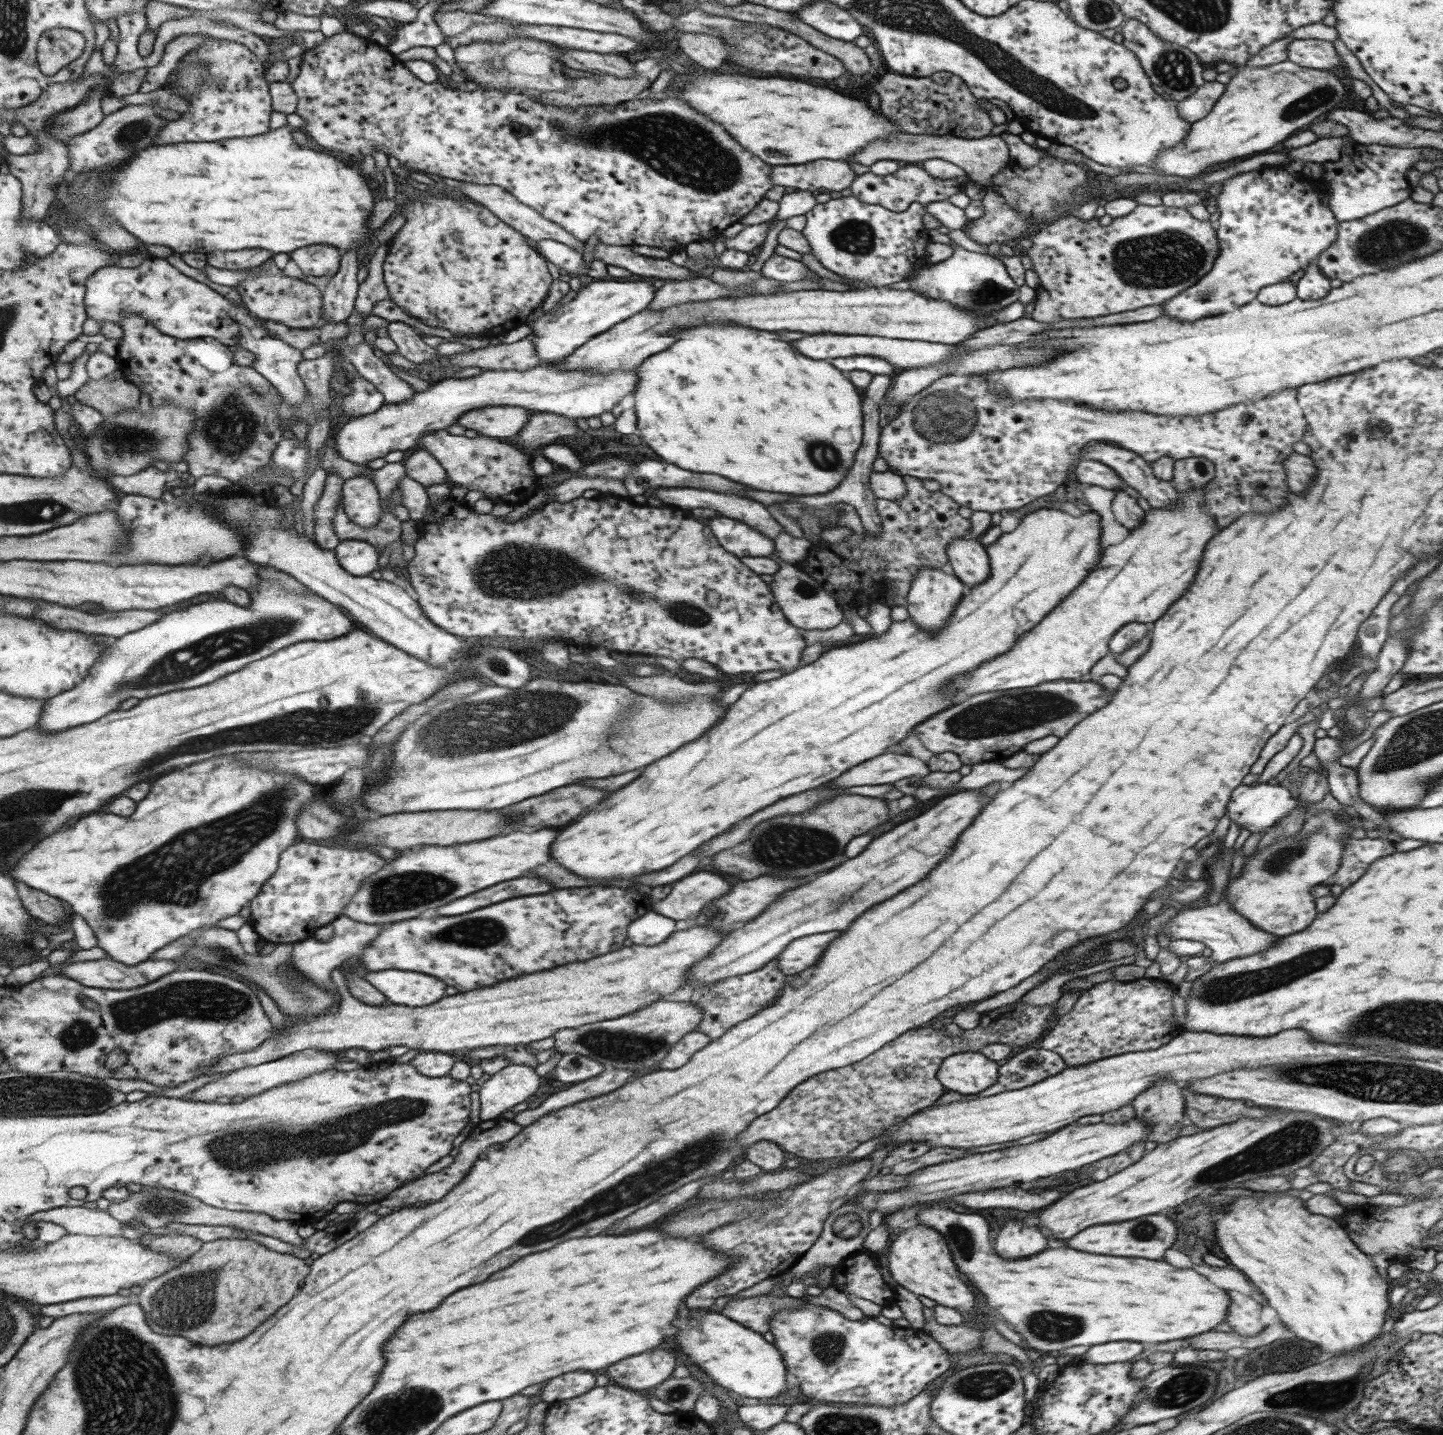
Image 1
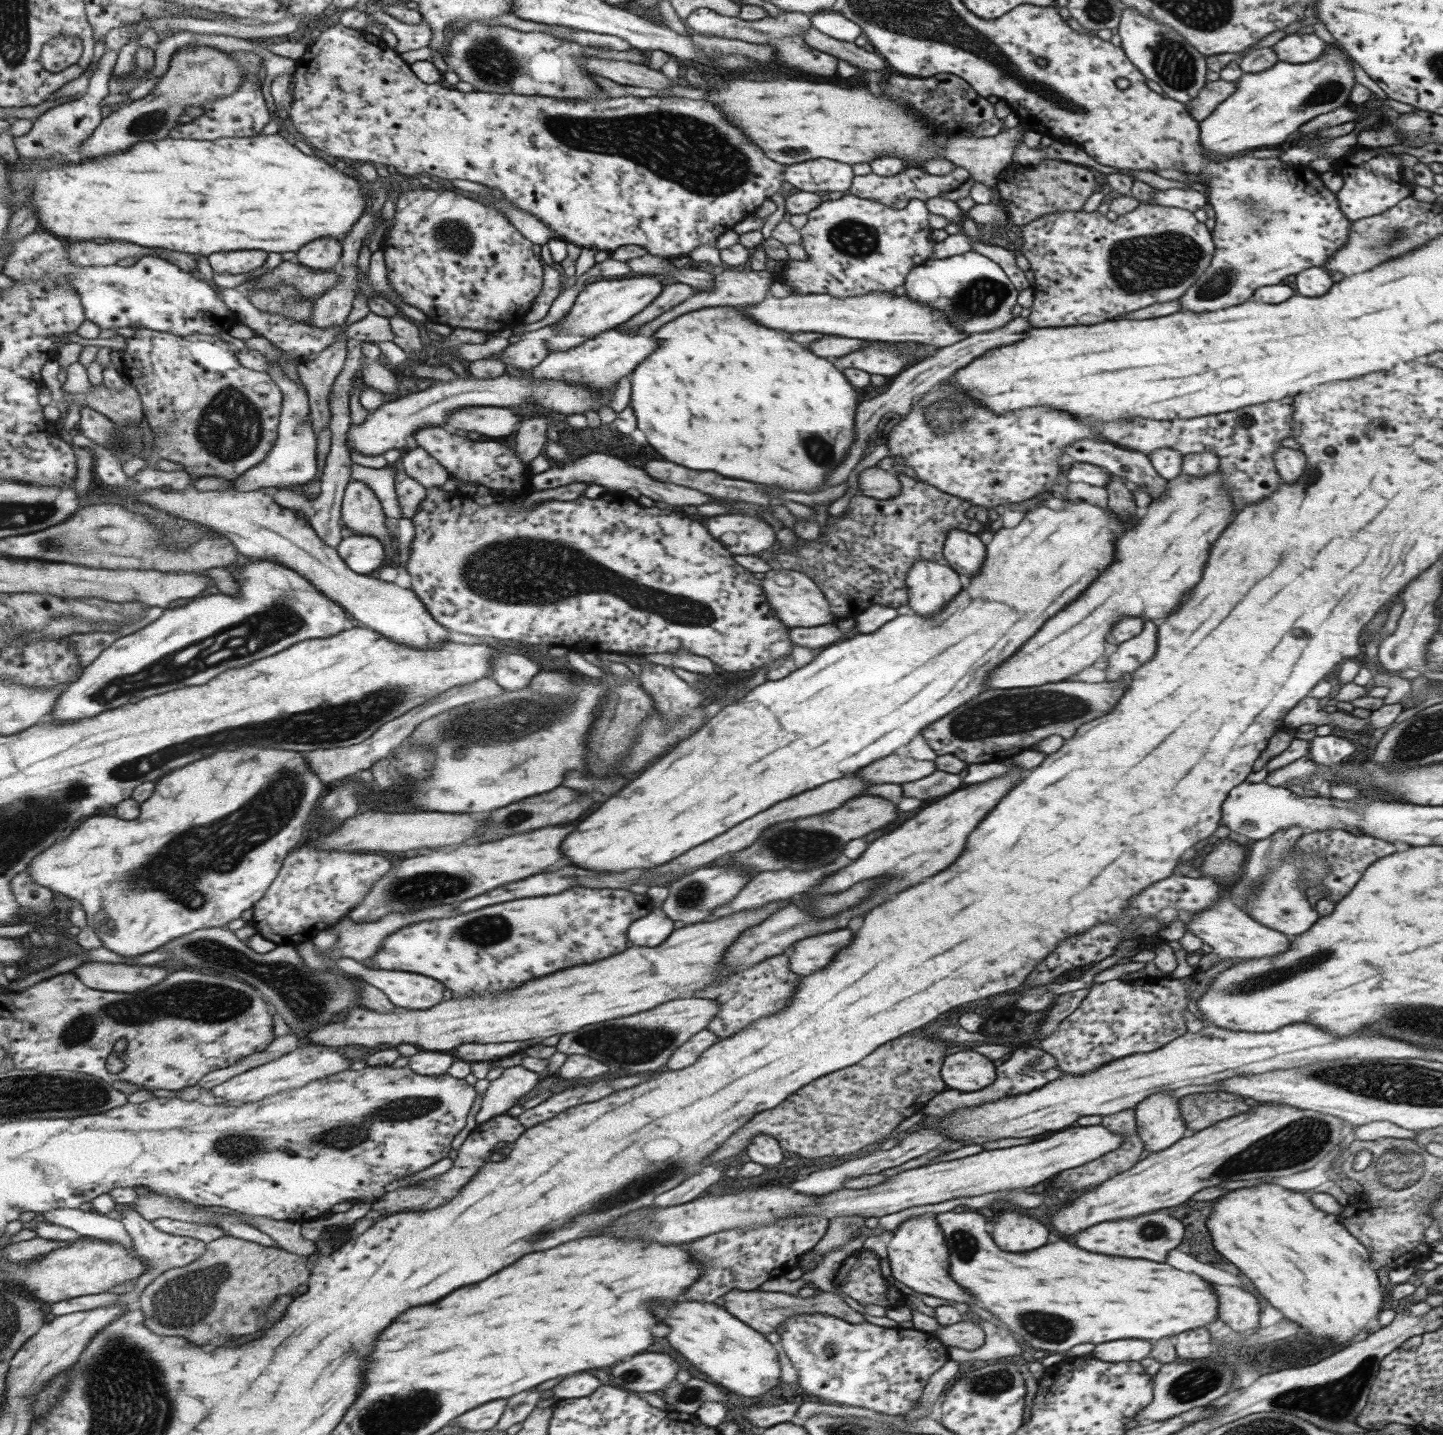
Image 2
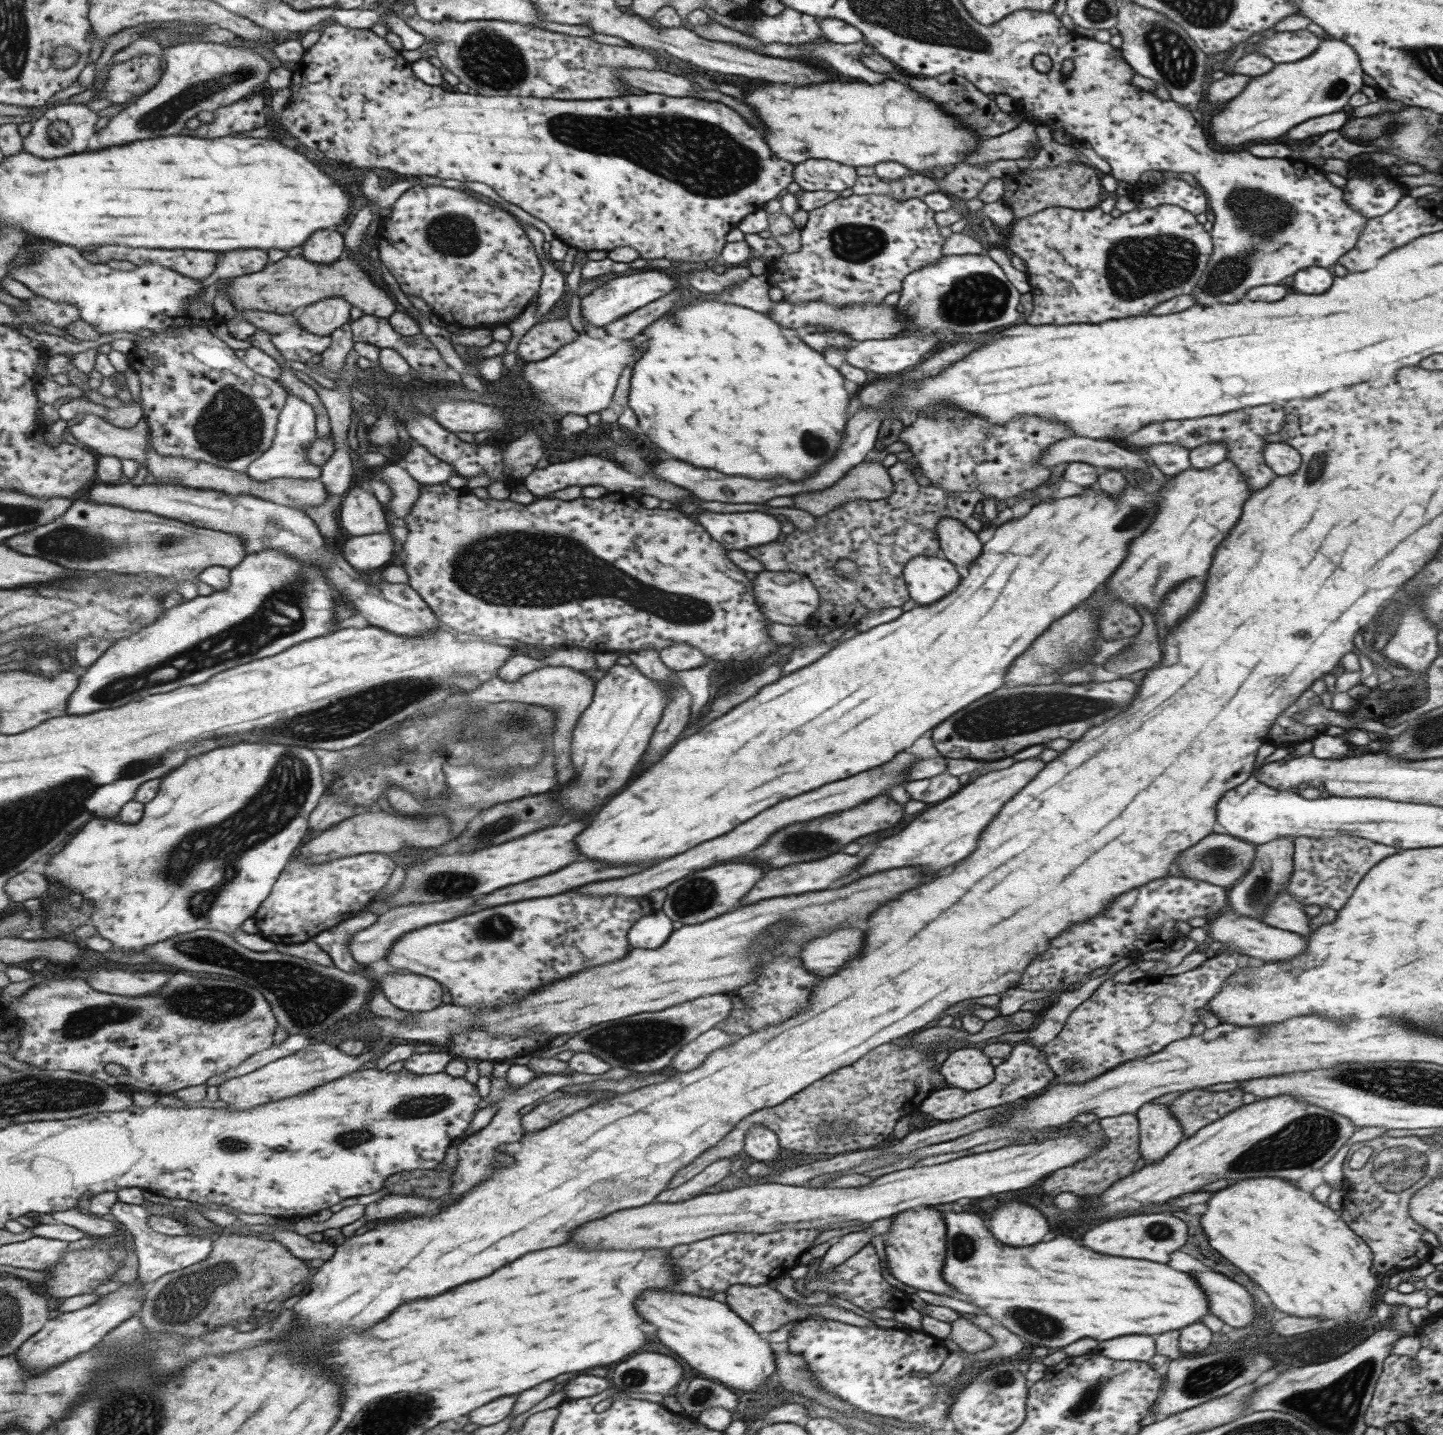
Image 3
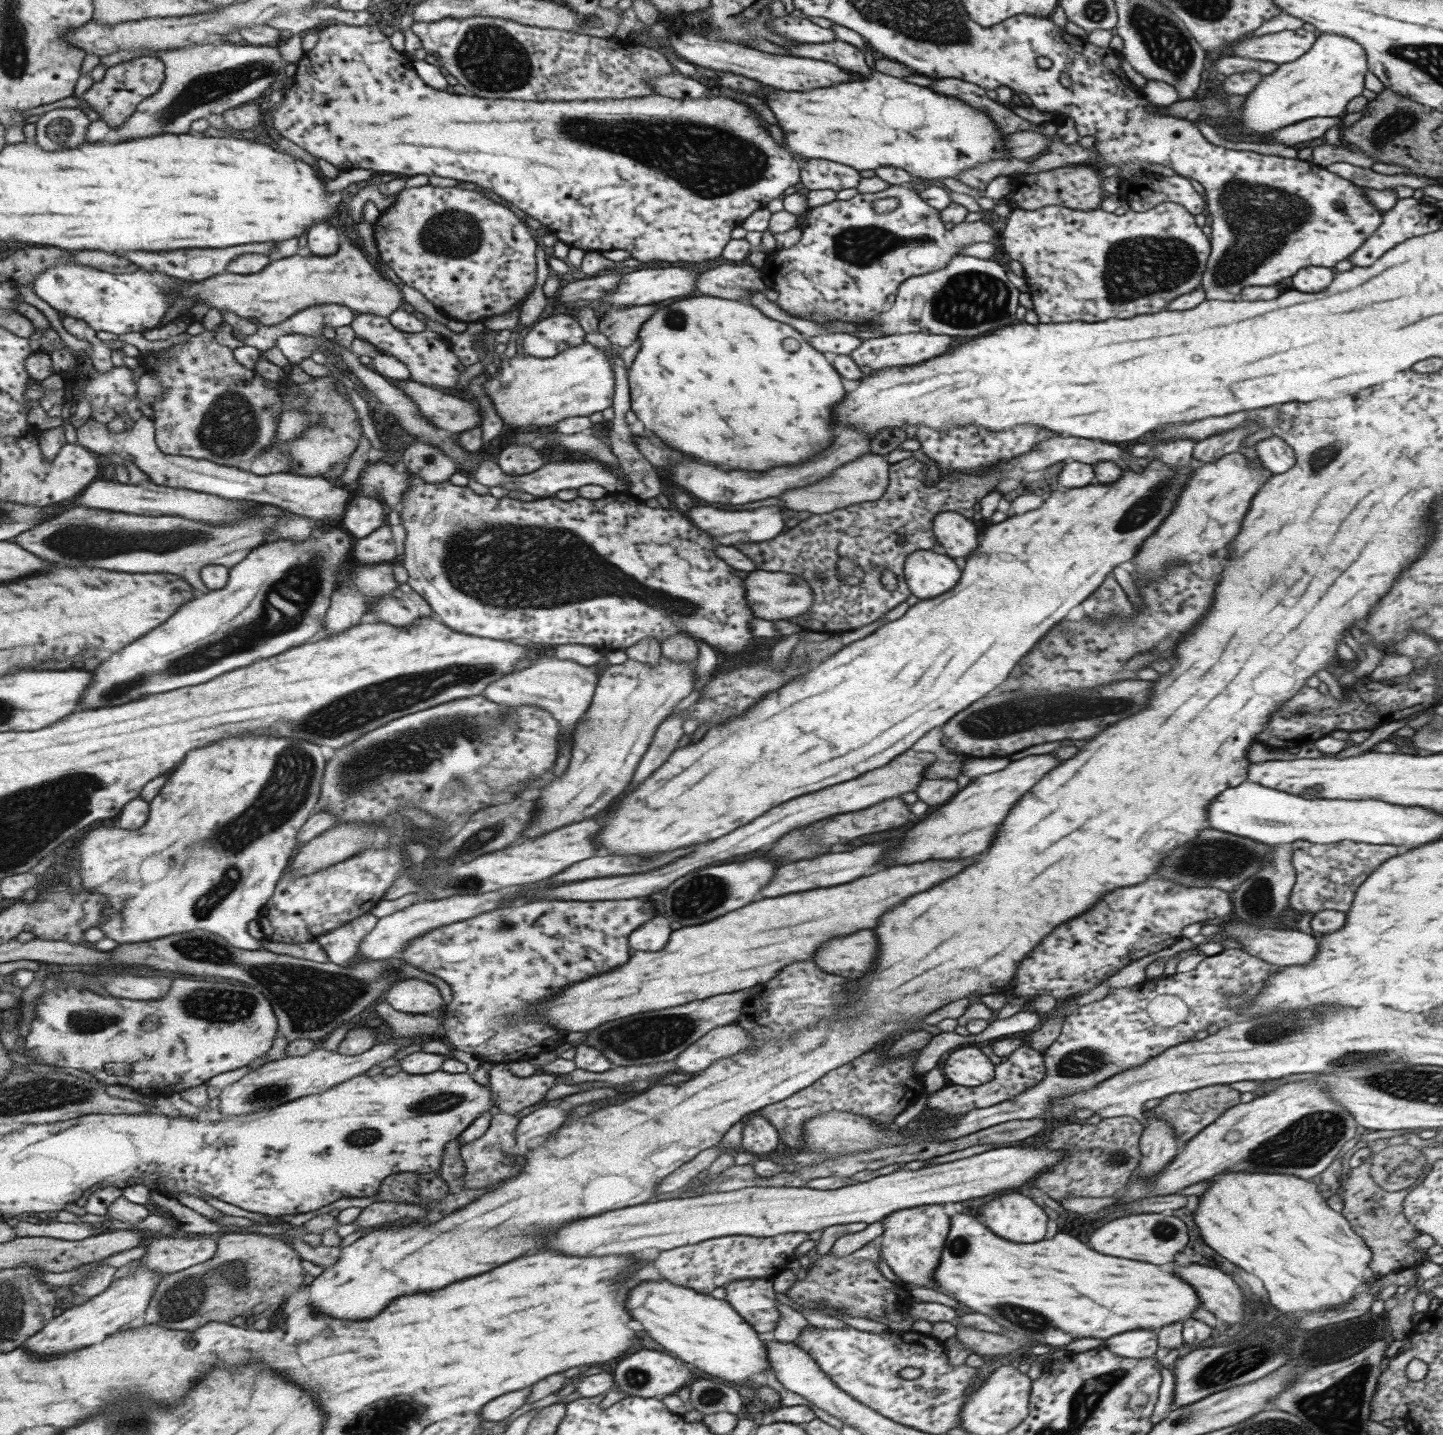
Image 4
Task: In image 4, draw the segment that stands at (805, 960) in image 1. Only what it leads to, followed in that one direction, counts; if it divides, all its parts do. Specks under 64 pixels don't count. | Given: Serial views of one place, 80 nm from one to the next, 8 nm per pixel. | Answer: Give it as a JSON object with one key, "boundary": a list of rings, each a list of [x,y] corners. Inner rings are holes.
{"boundary":[[[859,930],[843,938],[833,938],[819,946],[813,962],[831,974],[857,978],[865,974],[877,956],[877,938],[871,930]]]}

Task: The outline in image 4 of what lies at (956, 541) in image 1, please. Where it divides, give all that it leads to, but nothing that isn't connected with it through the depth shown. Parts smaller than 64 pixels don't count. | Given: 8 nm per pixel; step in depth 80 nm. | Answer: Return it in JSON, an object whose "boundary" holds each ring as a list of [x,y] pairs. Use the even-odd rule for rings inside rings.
{"boundary":[[[953,511],[938,512],[932,518],[932,533],[943,554],[954,558],[967,558],[975,552],[977,527],[975,522]]]}

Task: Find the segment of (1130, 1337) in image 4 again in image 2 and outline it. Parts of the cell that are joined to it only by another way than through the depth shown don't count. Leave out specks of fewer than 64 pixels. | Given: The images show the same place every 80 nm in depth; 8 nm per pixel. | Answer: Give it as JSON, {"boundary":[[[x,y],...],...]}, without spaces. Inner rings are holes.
{"boundary":[[[1123,1338],[1123,1340],[1111,1340],[1101,1342],[1093,1348],[1093,1358],[1105,1360],[1105,1362],[1125,1362],[1131,1360],[1140,1362],[1151,1350],[1151,1344],[1147,1340],[1137,1338]]]}

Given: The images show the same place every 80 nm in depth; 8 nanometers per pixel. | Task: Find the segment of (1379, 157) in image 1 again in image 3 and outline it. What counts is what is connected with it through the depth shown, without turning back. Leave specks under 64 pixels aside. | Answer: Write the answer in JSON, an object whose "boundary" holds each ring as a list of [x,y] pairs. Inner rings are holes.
{"boundary":[[[1350,160],[1348,165],[1355,171],[1355,177],[1347,179],[1347,183],[1341,190],[1343,190],[1343,200],[1345,204],[1359,212],[1362,217],[1373,218],[1381,216],[1389,210],[1392,210],[1399,202],[1400,198],[1407,195],[1407,188],[1399,185],[1396,176],[1391,176],[1387,172],[1385,166],[1378,166],[1371,163],[1357,163],[1353,164]]]}

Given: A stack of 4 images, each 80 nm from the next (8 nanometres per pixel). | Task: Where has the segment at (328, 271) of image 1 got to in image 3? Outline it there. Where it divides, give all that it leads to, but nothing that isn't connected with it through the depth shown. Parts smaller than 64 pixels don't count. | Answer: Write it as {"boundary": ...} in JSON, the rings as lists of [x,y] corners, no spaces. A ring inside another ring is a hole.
{"boundary":[[[321,230],[309,238],[309,242],[303,248],[302,256],[316,263],[335,262],[346,252],[343,234],[335,230]]]}

